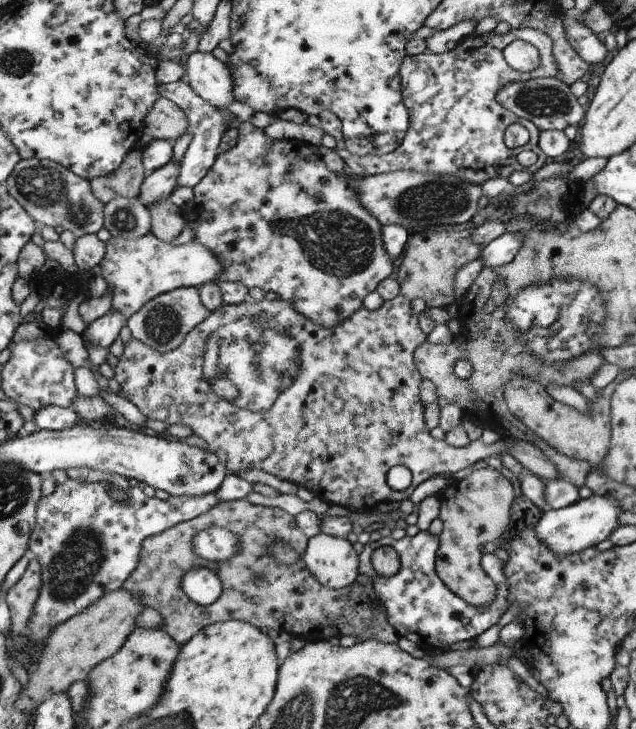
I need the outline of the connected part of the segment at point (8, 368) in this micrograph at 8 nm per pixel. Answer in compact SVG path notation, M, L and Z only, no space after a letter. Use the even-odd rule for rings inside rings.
M46 325L46 332L42 338L20 340L9 345L10 358L1 371L1 388L10 400L26 404L34 412L52 405L66 408L72 406L79 392L75 384L74 366L62 356L62 350L56 342L61 329L62 326L52 328Z

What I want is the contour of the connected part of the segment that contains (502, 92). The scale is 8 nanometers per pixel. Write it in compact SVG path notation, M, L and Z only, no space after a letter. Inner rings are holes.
M535 78L529 81L511 82L498 90L496 102L502 104L516 116L529 120L541 131L559 130L564 132L568 126L580 126L586 111L578 103L576 96L571 92L570 85L561 82L560 78Z

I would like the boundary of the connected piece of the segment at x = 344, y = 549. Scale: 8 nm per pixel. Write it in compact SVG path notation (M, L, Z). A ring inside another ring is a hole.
M318 533L309 538L302 558L322 586L338 590L359 576L359 553L352 546L353 538Z

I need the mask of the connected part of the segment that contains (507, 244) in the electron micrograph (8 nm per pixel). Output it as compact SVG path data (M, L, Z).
M506 234L484 245L478 260L483 268L498 268L508 264L522 246L522 234Z

